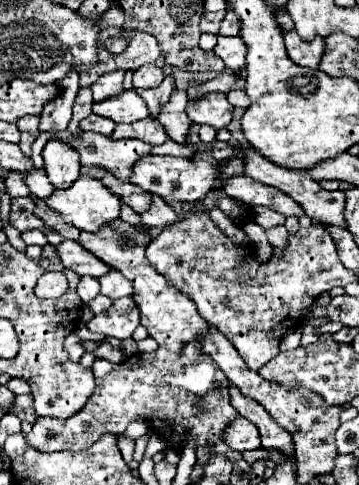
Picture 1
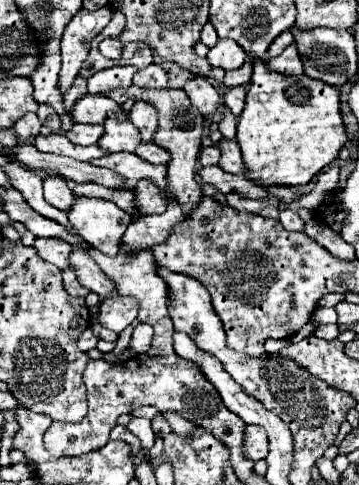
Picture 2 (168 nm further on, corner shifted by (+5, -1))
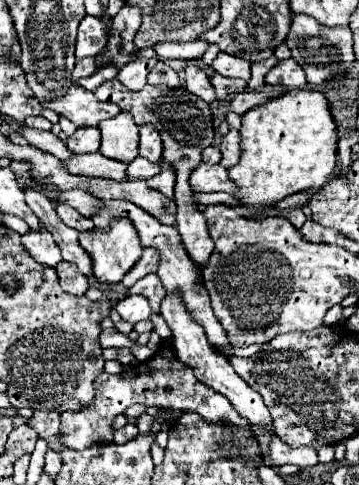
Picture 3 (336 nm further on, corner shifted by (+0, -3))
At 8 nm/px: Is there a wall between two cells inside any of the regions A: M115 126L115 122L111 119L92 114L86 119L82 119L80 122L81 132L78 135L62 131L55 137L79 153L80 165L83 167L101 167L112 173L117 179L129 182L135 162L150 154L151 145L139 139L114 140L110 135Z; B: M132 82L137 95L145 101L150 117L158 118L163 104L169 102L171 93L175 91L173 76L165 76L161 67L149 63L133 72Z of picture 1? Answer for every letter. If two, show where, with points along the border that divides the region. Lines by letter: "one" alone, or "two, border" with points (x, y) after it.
A: two, border (81, 132), (94, 131), (109, 136)
B: two, border (166, 76), (157, 85), (150, 88), (140, 87), (136, 90)

